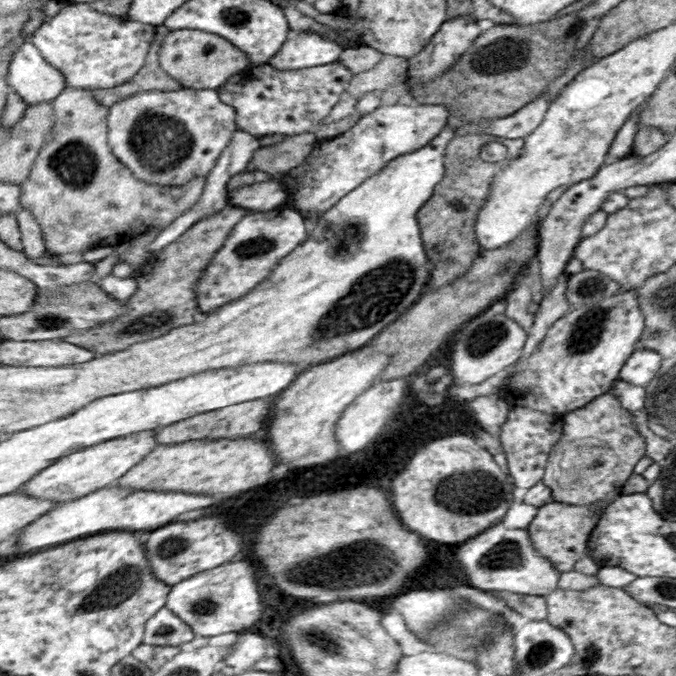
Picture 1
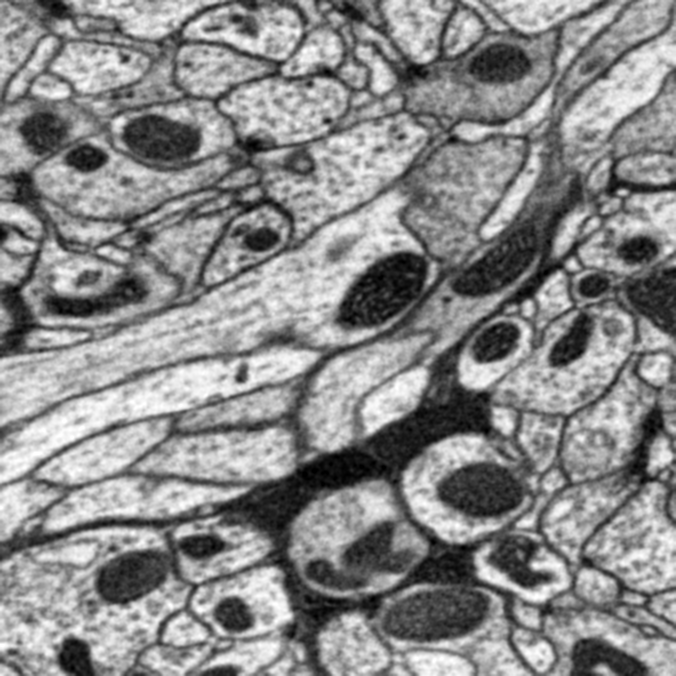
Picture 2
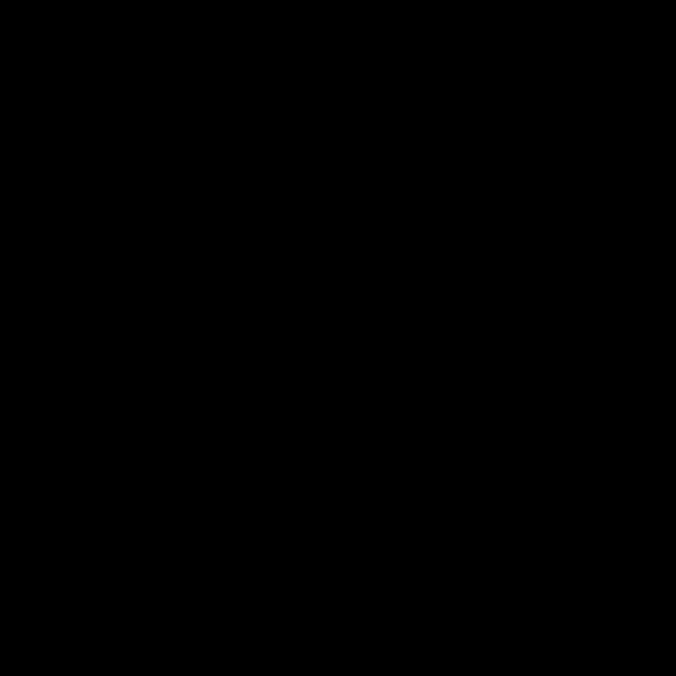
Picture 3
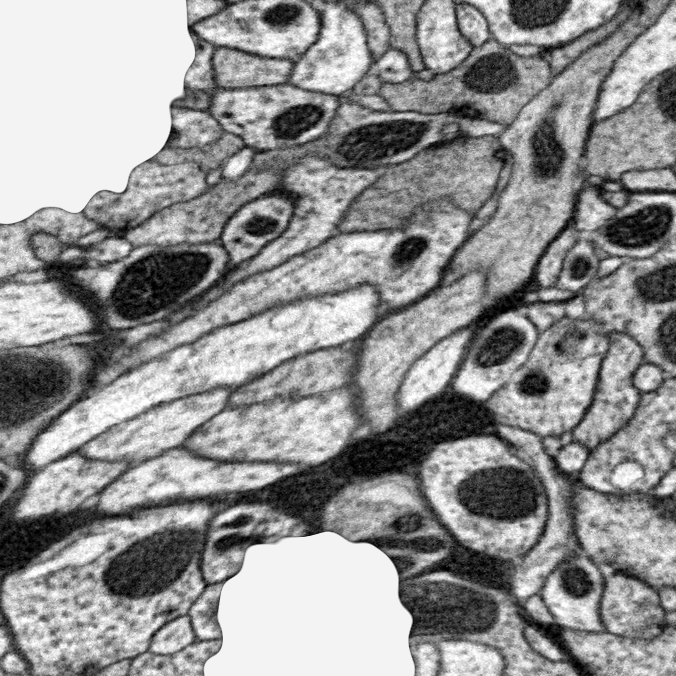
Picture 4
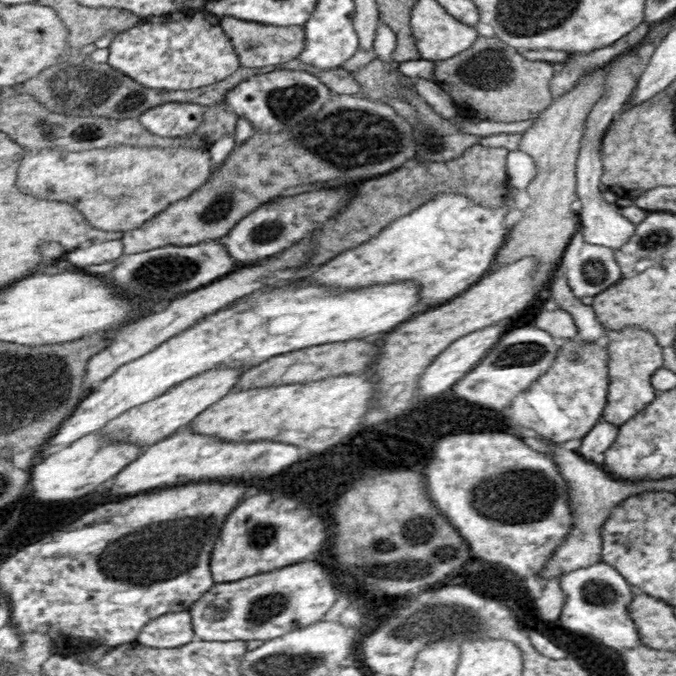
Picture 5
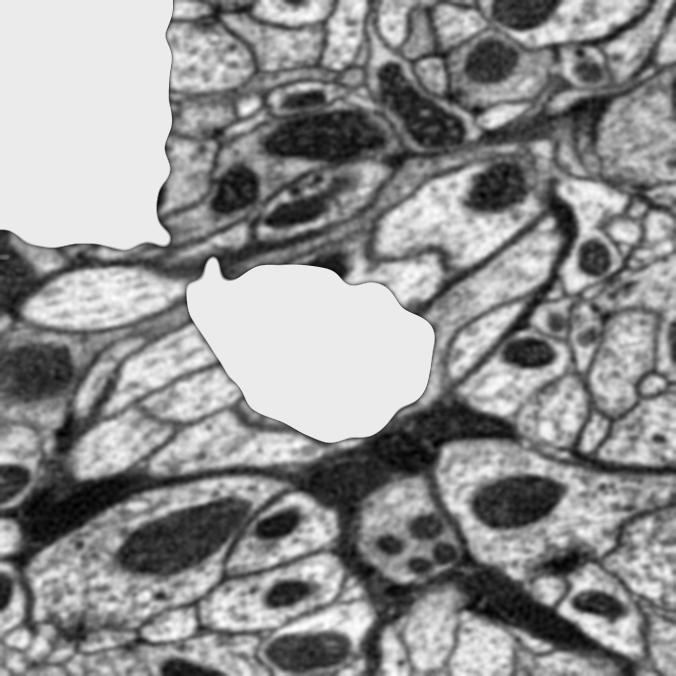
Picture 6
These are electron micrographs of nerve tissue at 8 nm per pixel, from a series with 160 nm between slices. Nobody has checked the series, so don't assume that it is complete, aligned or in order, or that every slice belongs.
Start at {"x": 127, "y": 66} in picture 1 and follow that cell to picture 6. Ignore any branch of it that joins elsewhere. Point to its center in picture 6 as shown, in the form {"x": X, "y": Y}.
{"x": 180, "y": 57}

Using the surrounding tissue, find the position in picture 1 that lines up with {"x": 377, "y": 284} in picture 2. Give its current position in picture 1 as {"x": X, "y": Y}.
{"x": 378, "y": 281}

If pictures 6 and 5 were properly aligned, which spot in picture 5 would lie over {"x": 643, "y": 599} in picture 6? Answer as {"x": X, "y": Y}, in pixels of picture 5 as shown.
{"x": 661, "y": 603}

